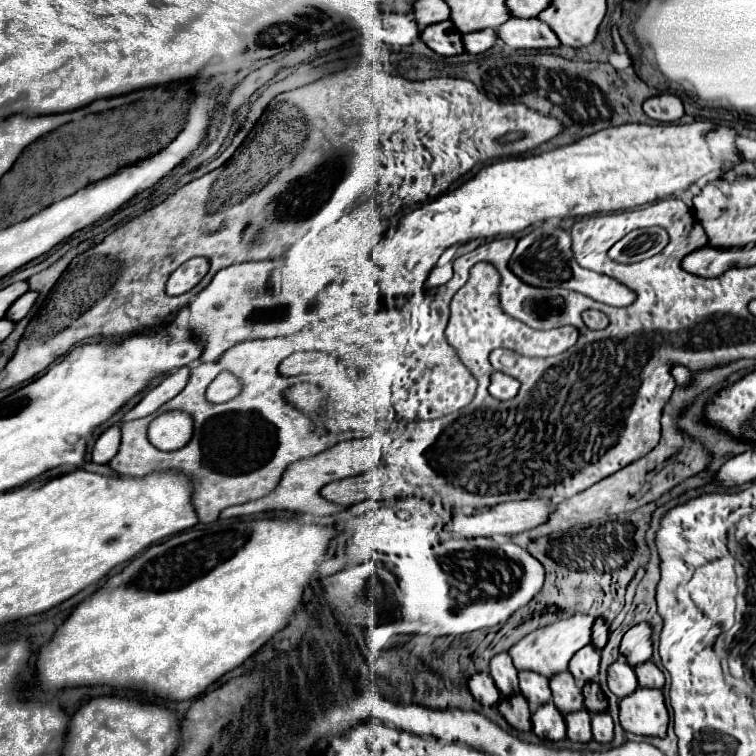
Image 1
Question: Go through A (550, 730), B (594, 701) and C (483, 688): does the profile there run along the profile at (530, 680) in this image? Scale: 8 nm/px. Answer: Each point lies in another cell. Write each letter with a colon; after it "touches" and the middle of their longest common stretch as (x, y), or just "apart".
A: touches (541, 706)
B: apart
C: apart

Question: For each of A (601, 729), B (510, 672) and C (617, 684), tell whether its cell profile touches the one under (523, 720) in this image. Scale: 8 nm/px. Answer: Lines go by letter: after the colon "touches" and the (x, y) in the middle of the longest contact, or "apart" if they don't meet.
A: apart
B: touches (509, 697)
C: apart

